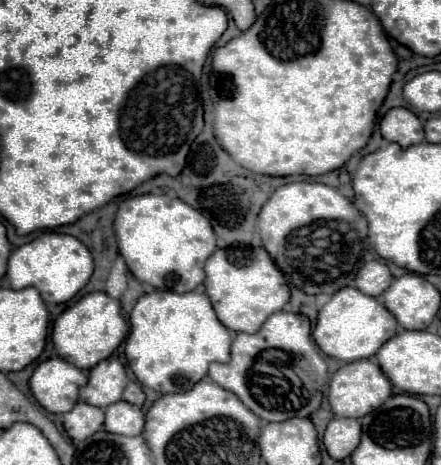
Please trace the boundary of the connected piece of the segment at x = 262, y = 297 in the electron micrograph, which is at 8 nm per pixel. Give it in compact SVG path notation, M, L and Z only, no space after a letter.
M230 246L224 250L216 250L204 266L206 272L206 294L212 300L214 312L218 320L234 330L254 334L260 330L262 322L282 310L282 306L290 300L290 290L284 274L274 266L270 254L264 248L254 246Z

